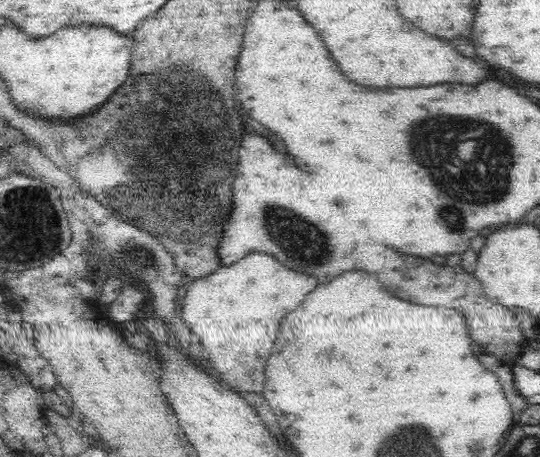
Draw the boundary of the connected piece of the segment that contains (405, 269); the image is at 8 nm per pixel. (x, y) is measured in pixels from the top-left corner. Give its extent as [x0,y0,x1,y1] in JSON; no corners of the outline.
[385,251,523,359]

